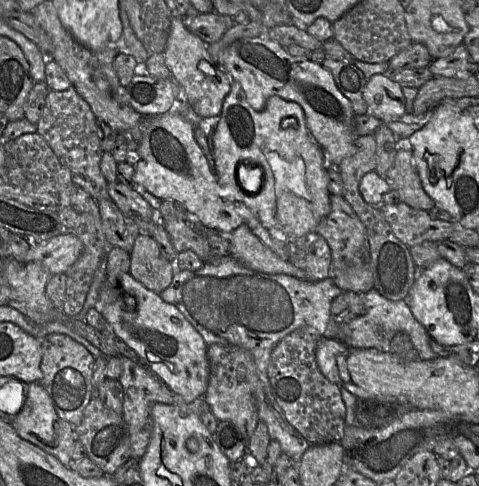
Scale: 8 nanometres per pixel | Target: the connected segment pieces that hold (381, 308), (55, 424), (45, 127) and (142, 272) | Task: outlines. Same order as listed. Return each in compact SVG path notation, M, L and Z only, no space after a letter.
M375 289L359 293L359 297L365 305L366 313L362 316L357 316L354 321L348 324L341 323L339 319L332 318L328 323L324 337L337 338L350 347L375 348L390 352L390 344L394 336L399 332L404 332L410 337L420 359L431 360L440 357L430 347L430 335L424 326L414 317L405 299L397 301L389 300Z
M27 383L26 401L22 410L11 417L11 425L18 435L57 458L63 465L70 466L76 435L74 426L62 419L41 383Z
M74 87L64 91L49 90L37 133L41 135L71 174L75 185L82 187L96 201L110 199L108 182L100 169L103 154L97 118L89 104Z
M144 233L136 238L130 260L130 274L157 294L171 284L177 270L155 239Z

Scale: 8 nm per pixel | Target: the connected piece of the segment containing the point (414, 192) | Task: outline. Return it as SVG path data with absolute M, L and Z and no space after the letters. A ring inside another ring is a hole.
M401 146L396 152L386 180L392 189L398 192L401 202L419 210L430 210L435 202L422 186L411 149L408 146Z

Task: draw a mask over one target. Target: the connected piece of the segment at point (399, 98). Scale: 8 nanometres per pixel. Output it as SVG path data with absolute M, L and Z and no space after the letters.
M386 74L372 75L367 79L364 90L368 114L383 123L401 119L407 113L402 88Z

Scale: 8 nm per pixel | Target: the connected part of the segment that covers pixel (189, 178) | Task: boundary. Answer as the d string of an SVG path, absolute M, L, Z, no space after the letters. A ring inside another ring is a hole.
M166 113L160 116L144 117L138 124L143 125L143 137L140 141L139 161L134 166L135 172L132 178L132 186L140 186L161 200L172 199L182 204L197 224L206 228L216 230L221 234L229 235L240 225L246 224L252 233L257 236L267 247L269 247L280 258L288 260L288 247L286 244L273 238L259 219L245 204L226 195L222 190L217 177L212 170L206 155L197 143L194 134L195 126L184 119L178 113Z

